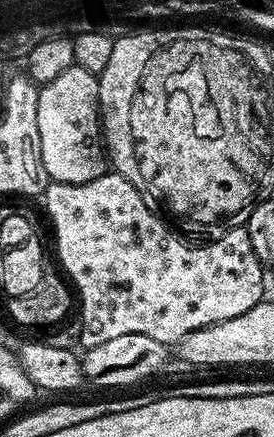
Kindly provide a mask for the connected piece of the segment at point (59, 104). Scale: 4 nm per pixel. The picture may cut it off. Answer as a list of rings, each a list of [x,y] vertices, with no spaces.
[[[73,64],[68,71],[60,71],[56,79],[38,90],[38,126],[40,127],[40,155],[44,159],[44,171],[54,183],[88,183],[101,177],[108,169],[108,153],[104,148],[104,134],[98,108],[98,77],[92,71]]]

